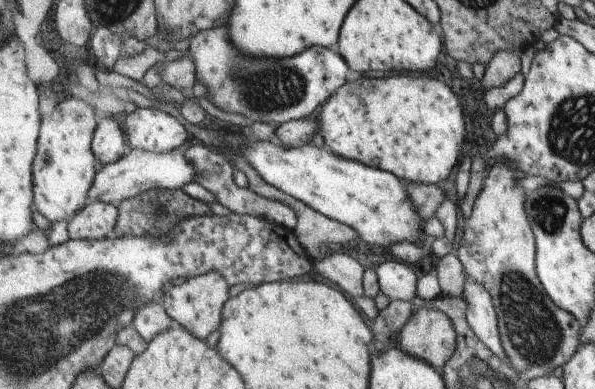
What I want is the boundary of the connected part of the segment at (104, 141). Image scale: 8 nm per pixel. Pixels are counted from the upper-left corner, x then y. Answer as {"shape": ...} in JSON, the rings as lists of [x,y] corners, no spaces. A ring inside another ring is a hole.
{"shape":[[[104,118],[94,132],[93,151],[103,166],[118,162],[130,149],[125,132],[112,118]]]}

